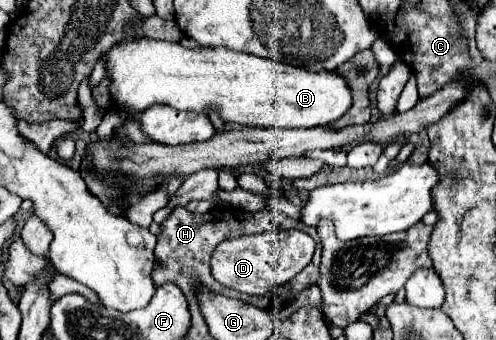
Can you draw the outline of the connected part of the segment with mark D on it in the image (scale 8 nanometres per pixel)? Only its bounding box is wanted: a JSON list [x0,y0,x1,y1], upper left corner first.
[211,230,315,294]

